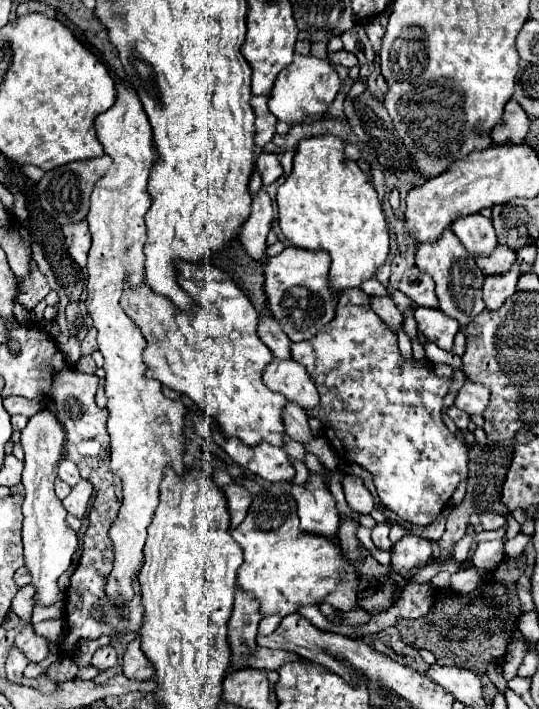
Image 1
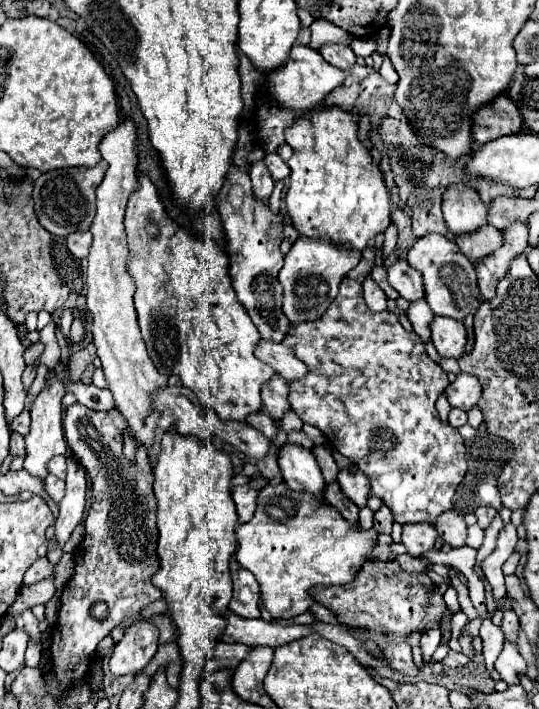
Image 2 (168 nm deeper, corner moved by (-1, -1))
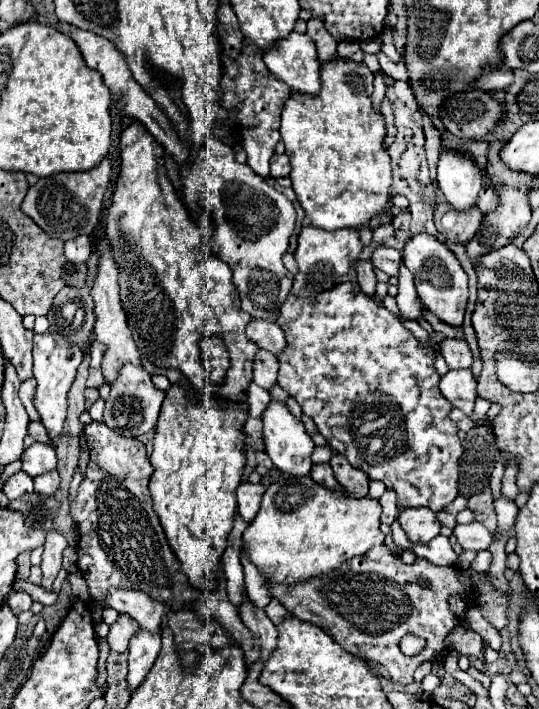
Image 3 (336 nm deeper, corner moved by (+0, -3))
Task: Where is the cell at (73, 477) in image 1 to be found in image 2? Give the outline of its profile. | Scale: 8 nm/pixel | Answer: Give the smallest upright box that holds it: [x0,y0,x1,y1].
[47,456,65,480]

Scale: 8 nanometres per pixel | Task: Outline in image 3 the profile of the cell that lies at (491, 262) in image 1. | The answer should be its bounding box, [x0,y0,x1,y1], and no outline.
[434,202,484,244]

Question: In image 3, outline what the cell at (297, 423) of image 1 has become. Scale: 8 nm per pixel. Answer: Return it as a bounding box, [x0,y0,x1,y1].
[254,350,278,390]

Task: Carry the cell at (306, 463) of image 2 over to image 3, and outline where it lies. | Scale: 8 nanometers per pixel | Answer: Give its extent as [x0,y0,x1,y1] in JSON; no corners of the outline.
[264,400,314,476]

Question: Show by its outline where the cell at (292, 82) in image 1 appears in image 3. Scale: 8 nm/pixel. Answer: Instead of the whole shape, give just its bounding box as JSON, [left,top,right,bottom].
[264,32,322,96]

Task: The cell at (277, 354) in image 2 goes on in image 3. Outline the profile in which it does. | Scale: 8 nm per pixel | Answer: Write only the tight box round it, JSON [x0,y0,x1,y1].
[246,320,286,356]

